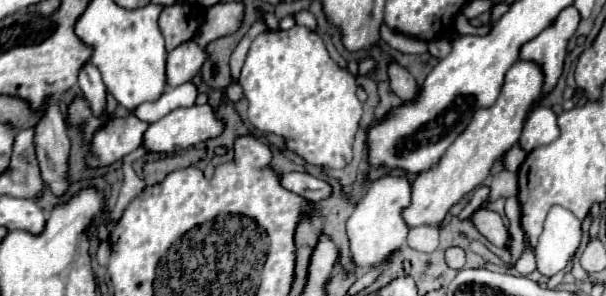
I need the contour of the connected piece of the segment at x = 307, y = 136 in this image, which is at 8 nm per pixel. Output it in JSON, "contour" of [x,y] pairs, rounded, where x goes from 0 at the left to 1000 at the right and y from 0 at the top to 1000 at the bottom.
{"contour":[[[487,84],[474,105],[441,105],[431,111],[408,179],[394,280],[411,341],[411,409],[437,449],[454,449],[467,463],[470,497],[487,524],[500,530],[510,557],[563,571],[583,537],[583,470],[592,436],[599,389],[599,355],[589,334],[586,260],[563,233],[540,179],[530,125],[497,84]]]}

